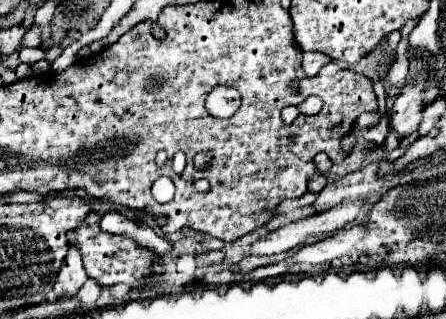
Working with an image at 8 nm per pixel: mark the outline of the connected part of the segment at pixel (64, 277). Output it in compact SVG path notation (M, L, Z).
M71 247L65 261L63 261L63 267L61 267L59 275L57 275L53 291L55 291L55 295L59 299L73 299L87 279L89 277L87 277L87 273L83 269L81 255L79 255L79 251L75 247Z

